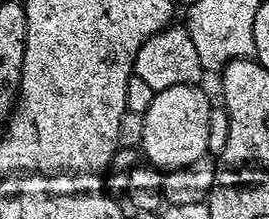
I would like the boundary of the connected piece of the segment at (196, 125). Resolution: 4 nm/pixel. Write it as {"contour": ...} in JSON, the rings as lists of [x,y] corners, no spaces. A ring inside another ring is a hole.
{"contour":[[[181,83],[154,93],[152,105],[148,105],[142,115],[144,137],[140,151],[149,166],[170,172],[200,161],[207,154],[212,101],[200,88],[192,83]]]}

